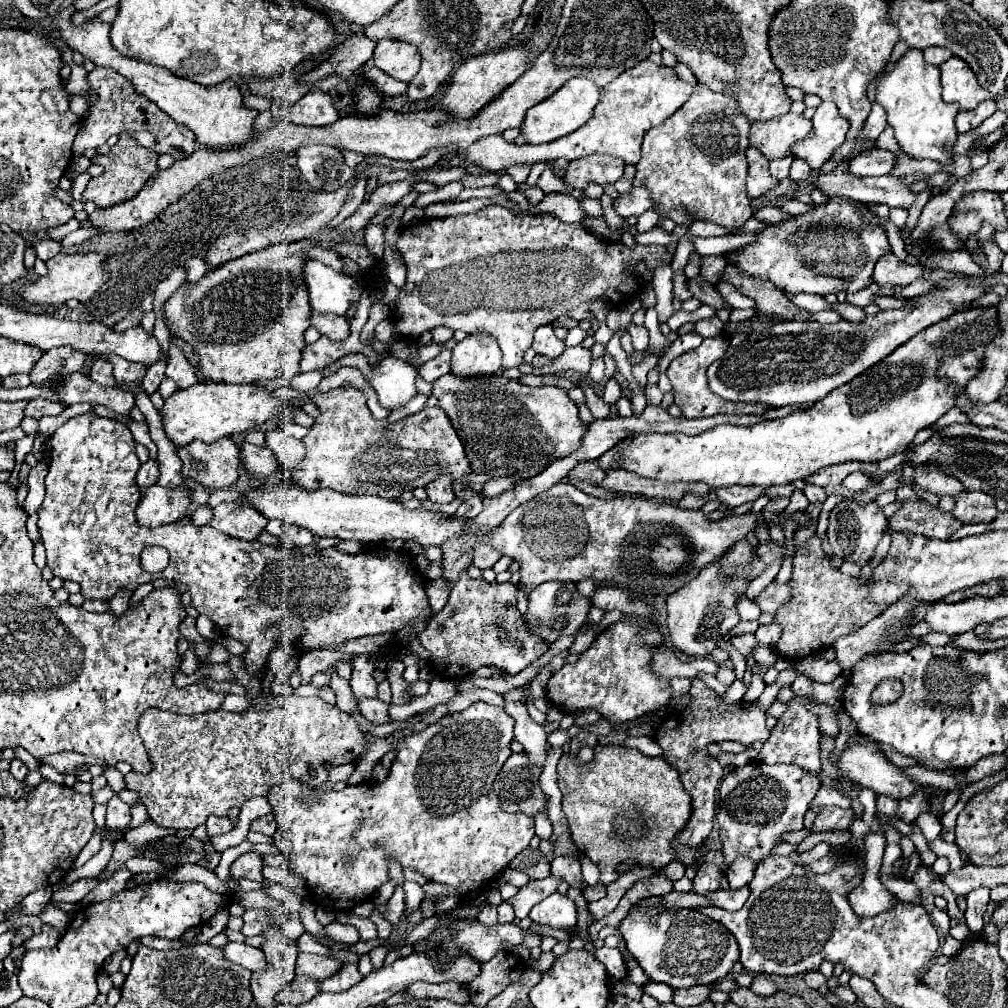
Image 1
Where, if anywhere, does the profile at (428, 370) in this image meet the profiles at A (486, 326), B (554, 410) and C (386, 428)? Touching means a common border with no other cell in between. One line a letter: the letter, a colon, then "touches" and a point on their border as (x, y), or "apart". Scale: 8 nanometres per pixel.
A: apart
B: touches (440, 376)
C: apart

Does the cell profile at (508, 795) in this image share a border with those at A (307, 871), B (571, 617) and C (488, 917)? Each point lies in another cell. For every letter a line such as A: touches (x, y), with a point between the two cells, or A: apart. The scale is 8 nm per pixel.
A: touches (498, 798)
B: apart
C: apart

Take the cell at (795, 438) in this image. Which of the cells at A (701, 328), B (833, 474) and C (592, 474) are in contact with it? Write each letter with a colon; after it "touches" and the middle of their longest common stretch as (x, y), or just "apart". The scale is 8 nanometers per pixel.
A: apart
B: touches (840, 463)
C: touches (600, 466)

